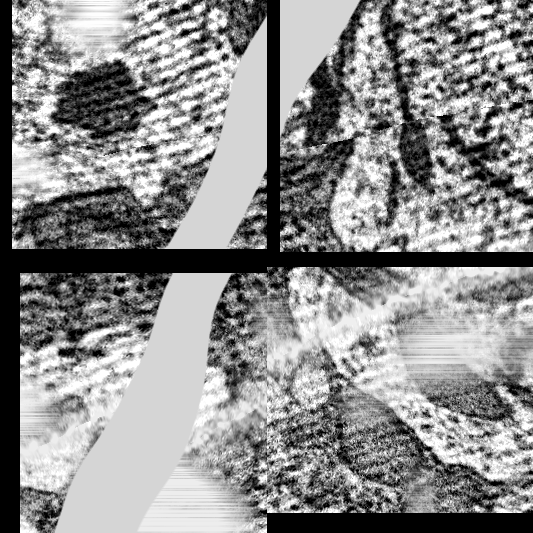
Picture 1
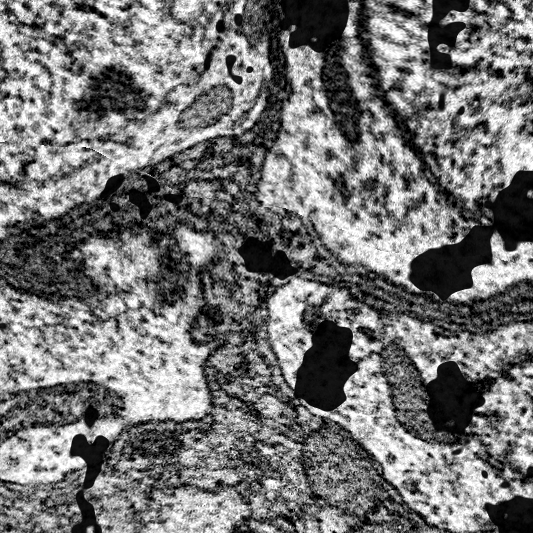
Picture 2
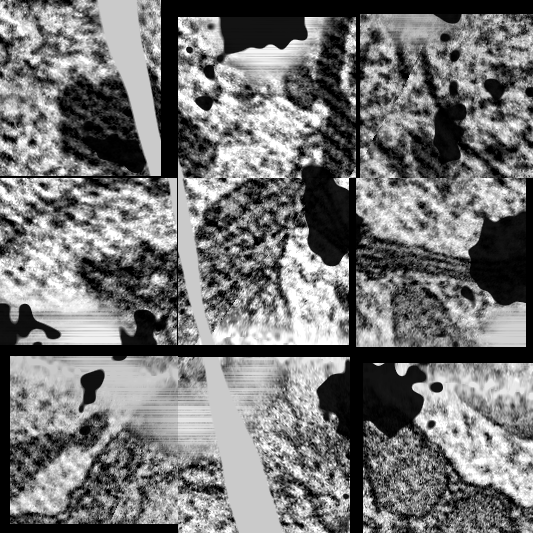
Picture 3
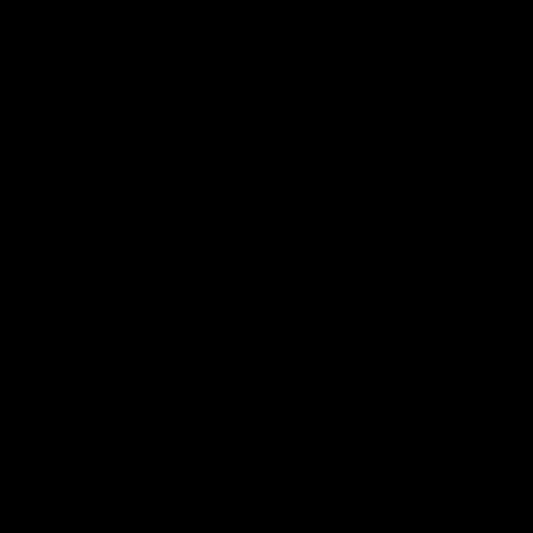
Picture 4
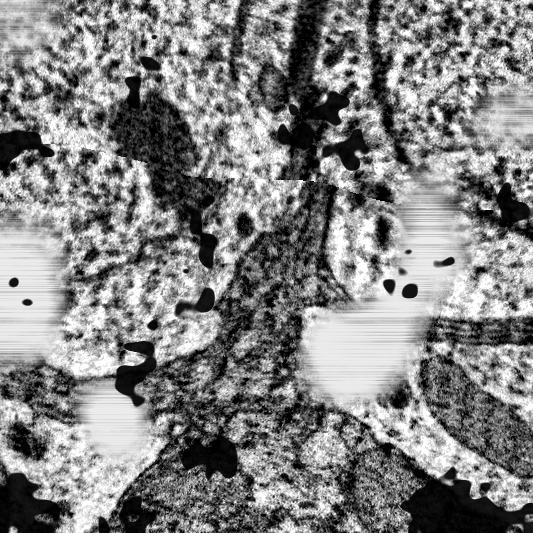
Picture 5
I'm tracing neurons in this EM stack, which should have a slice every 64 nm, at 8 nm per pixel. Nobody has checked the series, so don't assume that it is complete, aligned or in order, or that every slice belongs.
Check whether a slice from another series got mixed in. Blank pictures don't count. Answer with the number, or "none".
none

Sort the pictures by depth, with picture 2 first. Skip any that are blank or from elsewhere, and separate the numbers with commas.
2, 1, 3, 5

